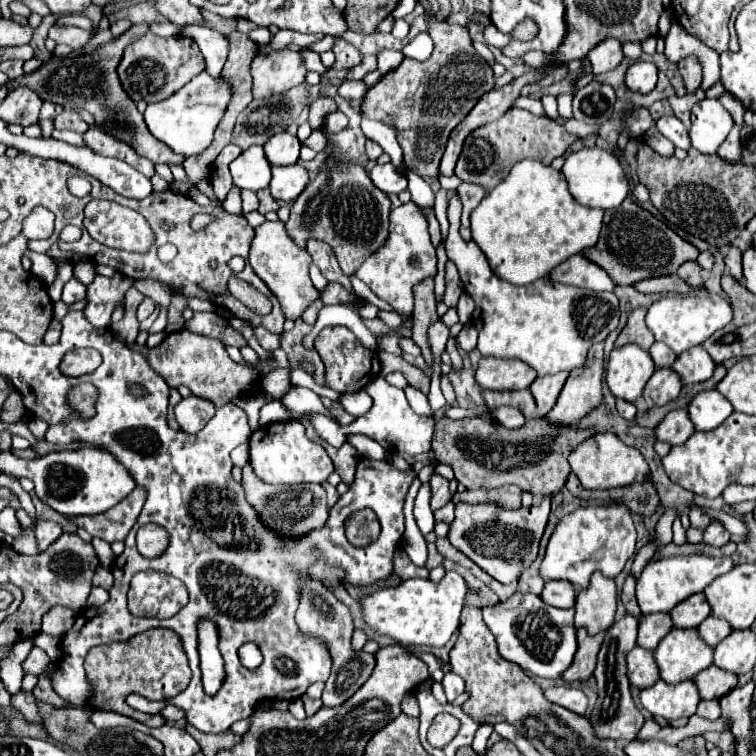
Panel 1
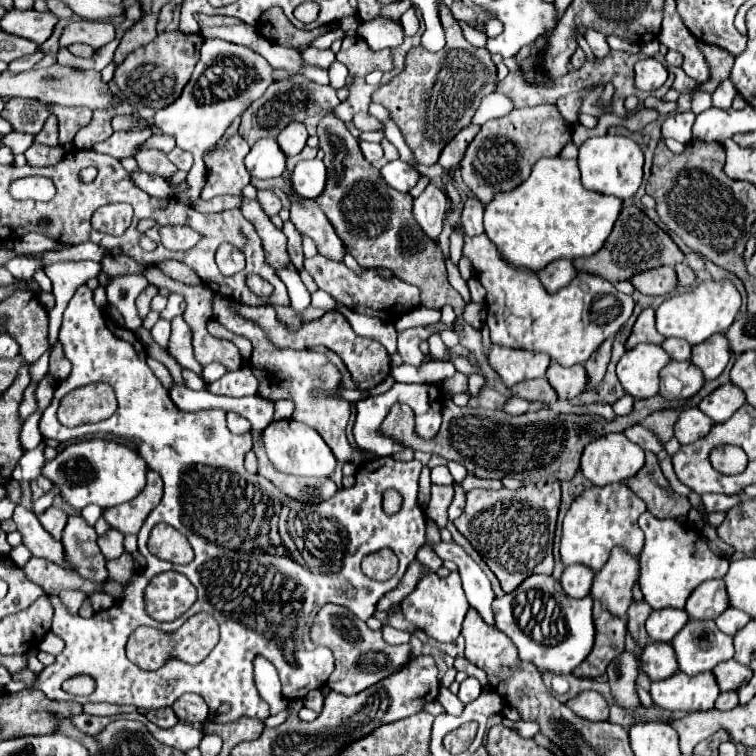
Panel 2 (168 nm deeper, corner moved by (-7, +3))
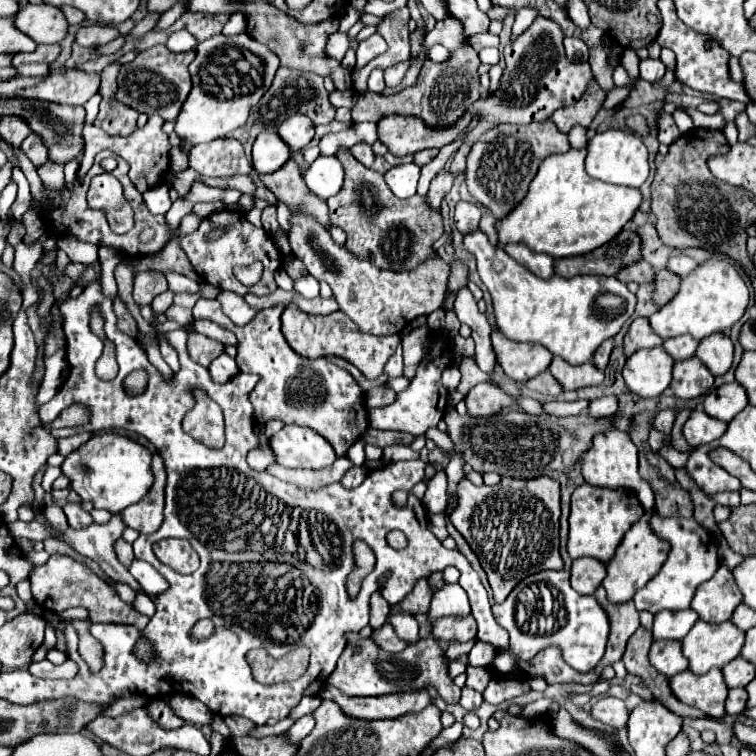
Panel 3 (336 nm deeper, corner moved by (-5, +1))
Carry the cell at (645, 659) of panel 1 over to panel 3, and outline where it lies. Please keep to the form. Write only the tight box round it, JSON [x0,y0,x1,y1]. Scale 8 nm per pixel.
[649,640,687,678]

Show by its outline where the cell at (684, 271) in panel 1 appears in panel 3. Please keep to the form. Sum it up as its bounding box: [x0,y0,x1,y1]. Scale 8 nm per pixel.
[653,268,681,306]

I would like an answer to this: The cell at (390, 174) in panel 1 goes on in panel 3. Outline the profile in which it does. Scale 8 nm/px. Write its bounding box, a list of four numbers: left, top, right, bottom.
[385,164,419,198]

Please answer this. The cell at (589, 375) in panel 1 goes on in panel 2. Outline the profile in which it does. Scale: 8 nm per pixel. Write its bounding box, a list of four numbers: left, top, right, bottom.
[585,338,613,390]

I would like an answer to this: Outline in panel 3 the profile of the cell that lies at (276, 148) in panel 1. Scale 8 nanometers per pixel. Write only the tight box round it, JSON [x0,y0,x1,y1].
[277,114,315,152]

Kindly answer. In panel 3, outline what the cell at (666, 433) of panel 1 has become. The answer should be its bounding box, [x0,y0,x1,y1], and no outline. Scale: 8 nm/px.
[683,410,727,448]

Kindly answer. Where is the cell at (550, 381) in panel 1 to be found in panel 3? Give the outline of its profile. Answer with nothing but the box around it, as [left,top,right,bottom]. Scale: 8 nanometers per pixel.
[549,356,603,392]

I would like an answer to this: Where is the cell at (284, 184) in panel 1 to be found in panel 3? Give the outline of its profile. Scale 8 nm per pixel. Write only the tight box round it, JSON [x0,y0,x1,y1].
[303,156,343,200]

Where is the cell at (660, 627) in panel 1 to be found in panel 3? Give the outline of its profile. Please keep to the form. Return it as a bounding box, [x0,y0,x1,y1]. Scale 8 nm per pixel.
[653,610,697,640]

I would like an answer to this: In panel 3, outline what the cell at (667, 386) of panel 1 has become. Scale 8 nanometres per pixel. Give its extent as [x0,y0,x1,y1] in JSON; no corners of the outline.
[669,356,713,400]

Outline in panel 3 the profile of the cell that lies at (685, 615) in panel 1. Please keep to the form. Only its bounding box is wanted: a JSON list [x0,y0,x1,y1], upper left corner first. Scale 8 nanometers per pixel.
[691,566,741,622]

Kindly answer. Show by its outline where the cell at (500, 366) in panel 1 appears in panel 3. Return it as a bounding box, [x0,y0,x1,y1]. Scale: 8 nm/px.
[491,330,553,382]

